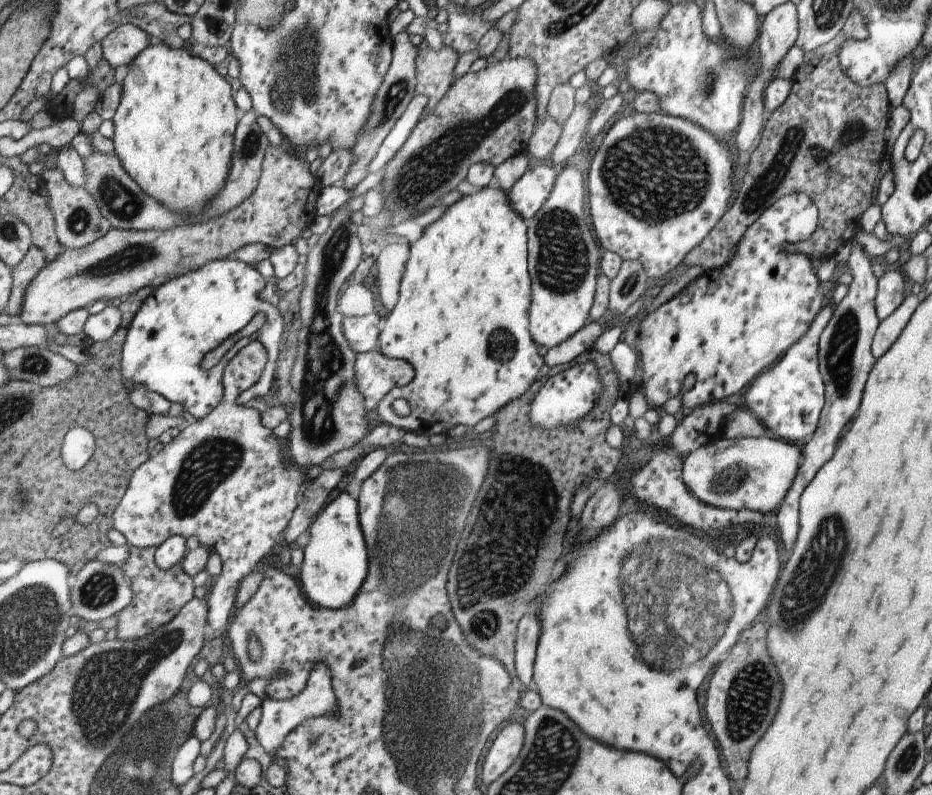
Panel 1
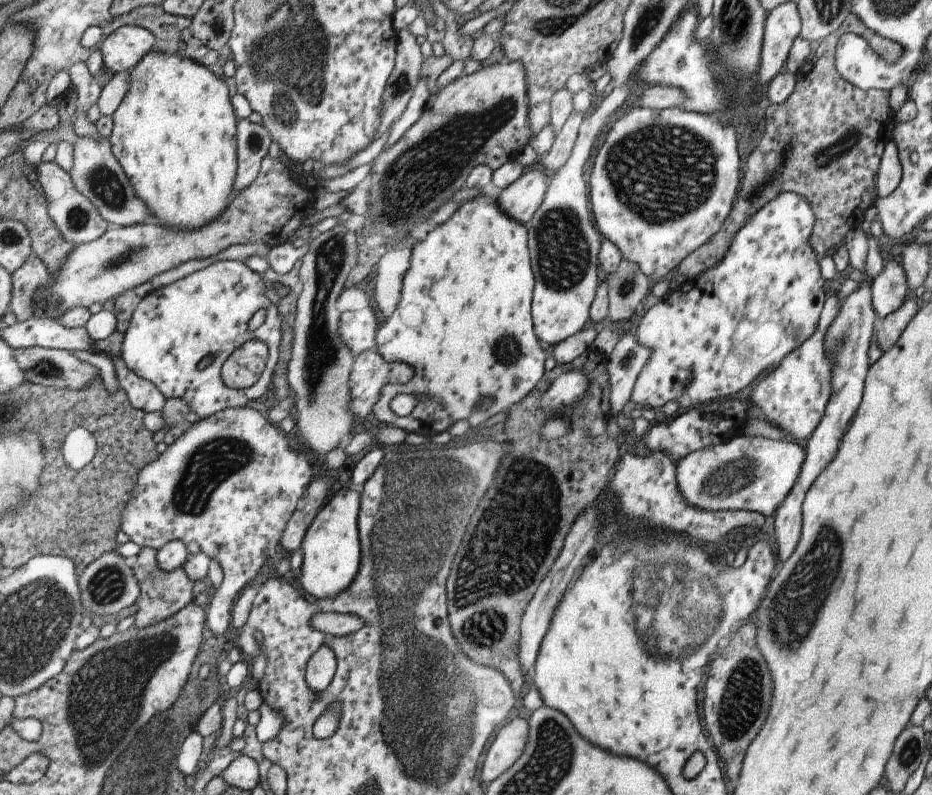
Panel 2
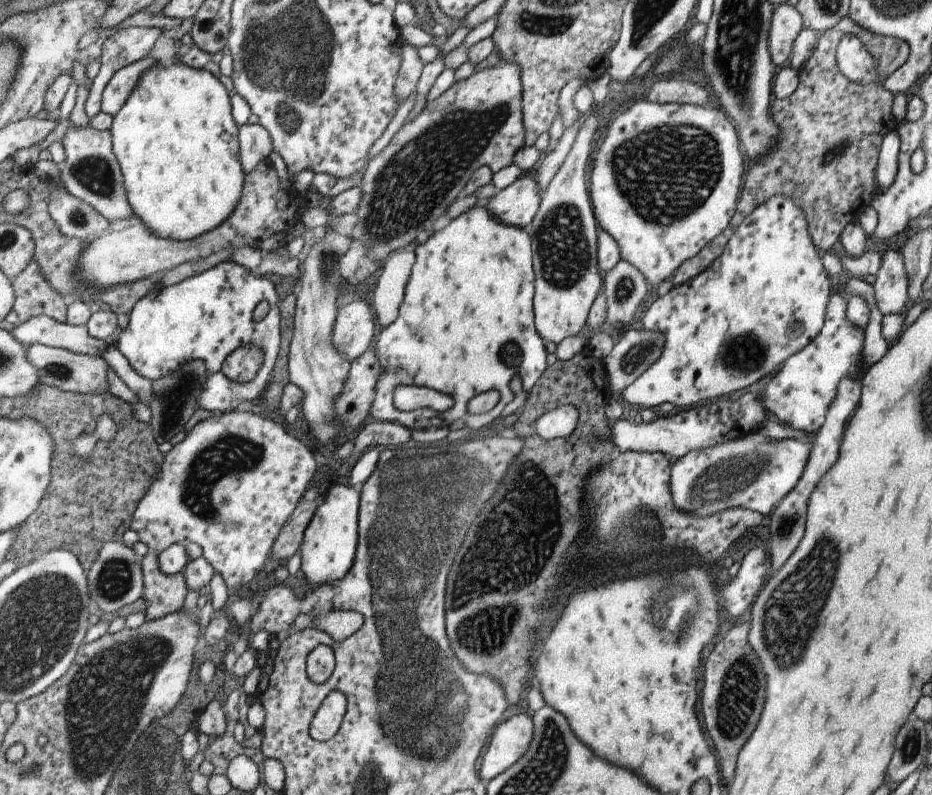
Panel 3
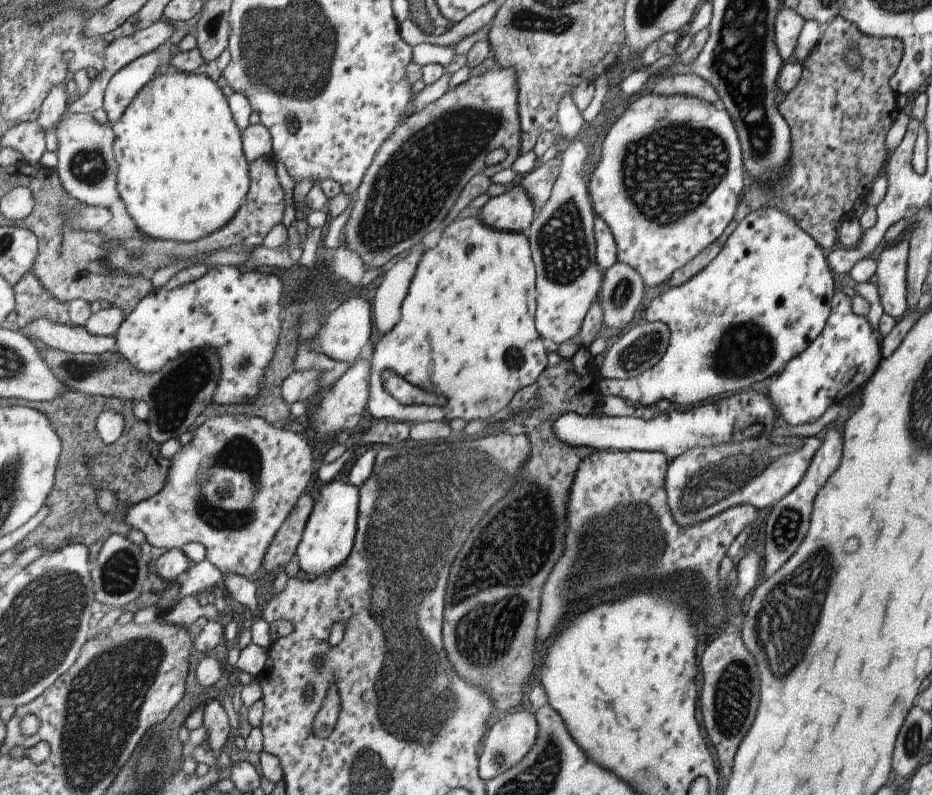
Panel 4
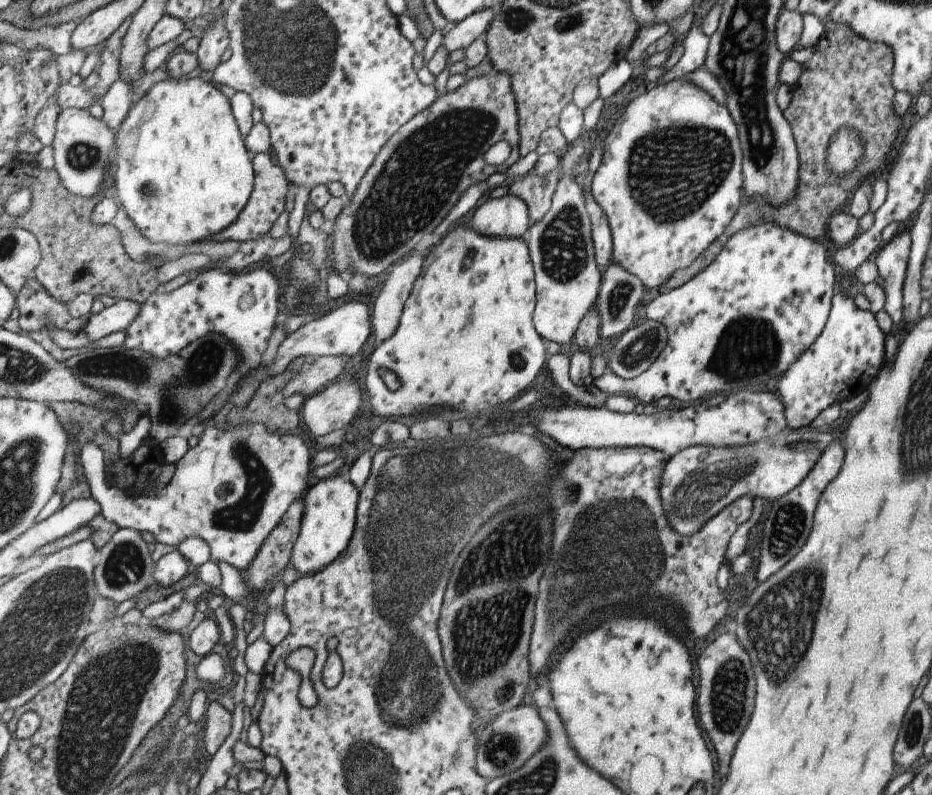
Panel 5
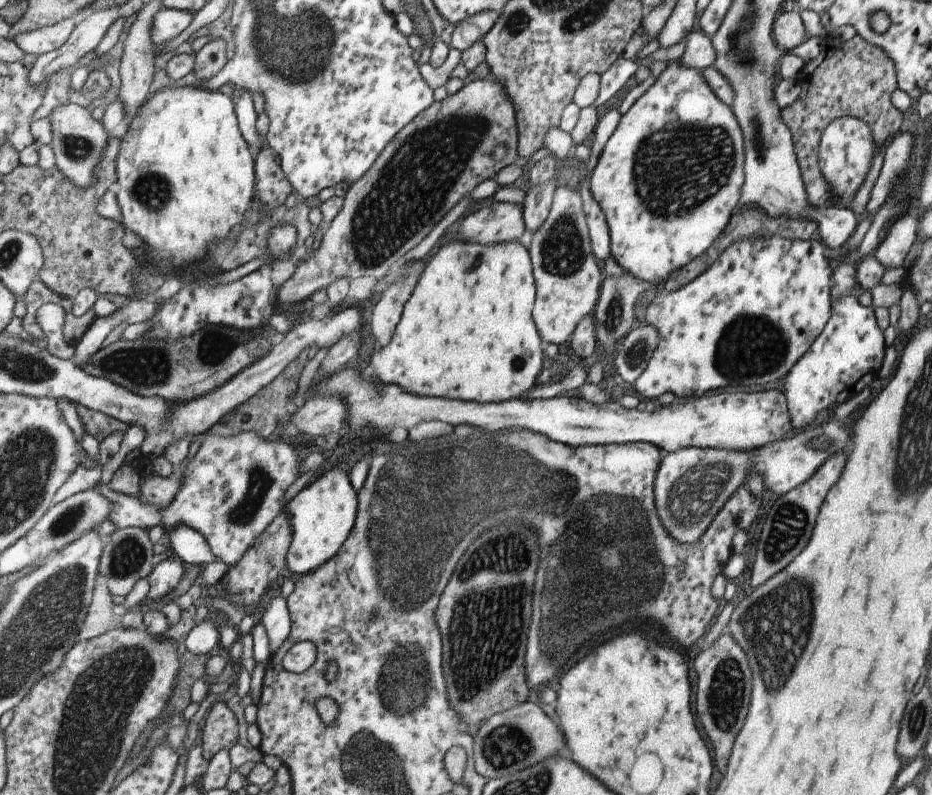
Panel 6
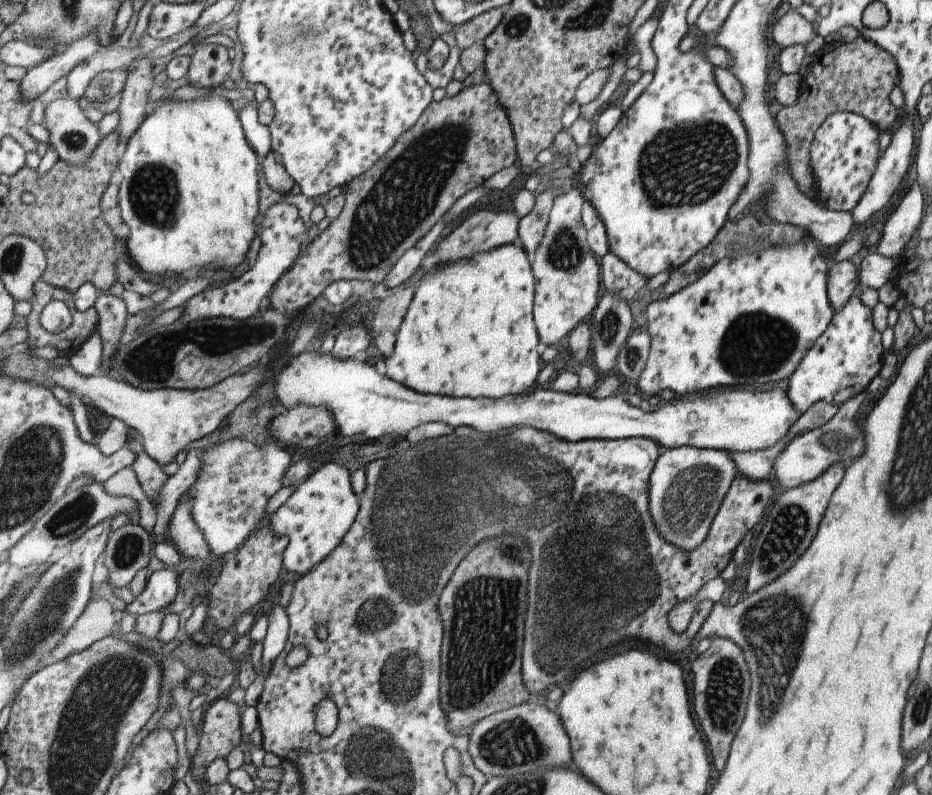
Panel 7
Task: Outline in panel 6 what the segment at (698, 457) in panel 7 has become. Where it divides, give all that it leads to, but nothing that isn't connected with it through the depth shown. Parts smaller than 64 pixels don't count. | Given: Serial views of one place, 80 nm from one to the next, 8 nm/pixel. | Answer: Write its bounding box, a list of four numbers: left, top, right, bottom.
[653,386,869,543]

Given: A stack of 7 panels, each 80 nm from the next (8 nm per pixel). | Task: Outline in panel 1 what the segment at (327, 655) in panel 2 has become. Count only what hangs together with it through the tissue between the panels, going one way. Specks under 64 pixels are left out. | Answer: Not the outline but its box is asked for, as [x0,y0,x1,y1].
[254,662,337,758]

